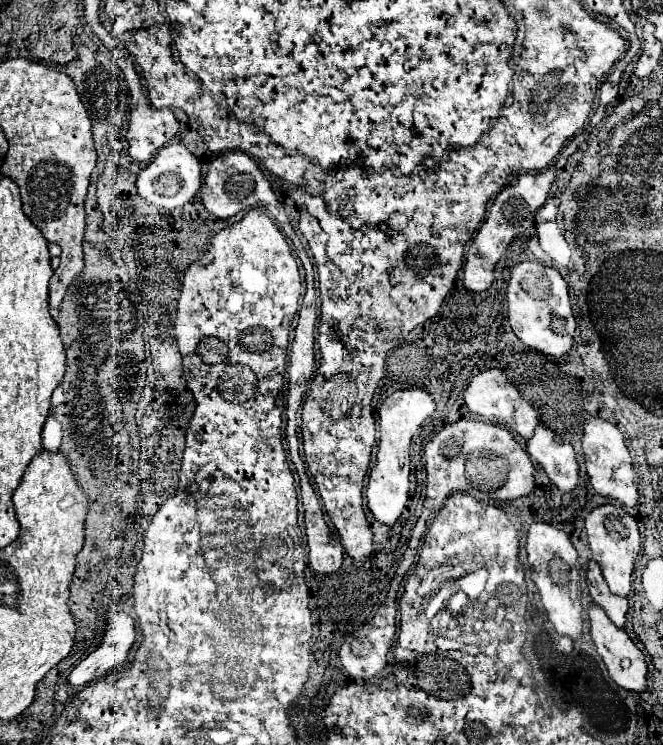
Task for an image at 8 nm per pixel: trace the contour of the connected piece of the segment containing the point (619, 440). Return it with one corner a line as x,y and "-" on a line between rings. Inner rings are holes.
593,417
585,425
583,451
585,451
585,467
587,467
591,487
603,497
611,497
625,507
635,507
639,501
637,473
635,473
633,457
631,457
627,443
625,443
623,433
613,423

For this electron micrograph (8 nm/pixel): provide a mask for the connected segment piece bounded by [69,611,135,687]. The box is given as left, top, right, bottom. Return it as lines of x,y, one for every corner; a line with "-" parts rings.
125,611
107,613
105,637
101,645
75,665
69,673
69,683
83,687
101,679
115,667
123,665
131,645
135,643
135,621

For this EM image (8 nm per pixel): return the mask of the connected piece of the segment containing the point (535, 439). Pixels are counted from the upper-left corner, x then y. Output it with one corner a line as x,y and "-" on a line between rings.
537,427
527,441
527,453
537,459
547,477
561,489
573,491
579,483
579,465
571,443
559,439
551,429

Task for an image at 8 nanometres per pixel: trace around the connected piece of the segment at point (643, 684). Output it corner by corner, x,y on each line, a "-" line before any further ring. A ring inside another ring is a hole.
589,605
589,621
591,621
591,637
595,641
595,647
599,651
599,655
603,657
603,663
609,669
611,679
627,689
627,691
635,691
635,693
643,693
647,689
647,663
645,663
645,655
641,653
641,649
629,639
629,635
619,629
599,605

